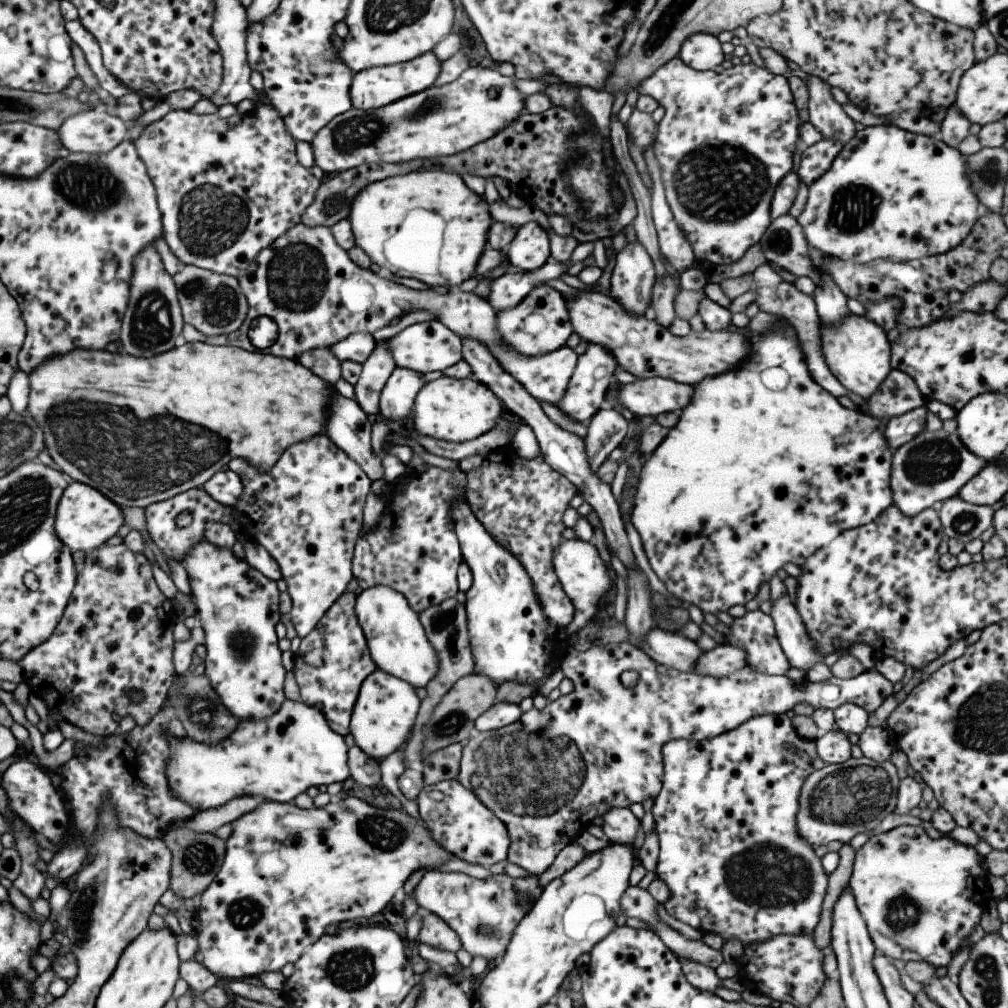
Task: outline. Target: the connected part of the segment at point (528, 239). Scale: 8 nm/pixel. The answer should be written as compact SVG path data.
M535 220L527 222L517 230L506 251L510 263L519 270L536 271L551 259L549 232Z

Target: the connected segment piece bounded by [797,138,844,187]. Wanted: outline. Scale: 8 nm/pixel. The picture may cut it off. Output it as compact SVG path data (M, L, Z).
M822 139L816 144L804 146L800 154L801 160L798 168L798 176L801 182L808 187L823 174L826 174L832 166L833 160L842 150L844 143L832 139Z

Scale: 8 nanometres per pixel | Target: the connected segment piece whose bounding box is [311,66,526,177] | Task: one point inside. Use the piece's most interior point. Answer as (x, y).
(442, 120)

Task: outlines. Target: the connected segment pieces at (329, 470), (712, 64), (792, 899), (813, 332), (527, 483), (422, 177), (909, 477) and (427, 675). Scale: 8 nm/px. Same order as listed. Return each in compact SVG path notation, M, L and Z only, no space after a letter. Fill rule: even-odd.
M326 434L316 435L312 439L288 447L270 472L263 473L241 458L233 458L226 468L238 474L243 484L242 496L235 507L225 507L216 502L204 488L190 489L144 509L149 535L164 552L168 561L176 559L182 563L186 552L205 538L204 530L208 520L230 526L240 523L243 529L241 535L247 534L264 546L279 564L281 578L286 582L288 594L291 596L291 620L297 636L303 639L312 632L334 601L346 591L348 582L354 577L351 569L352 559L358 537L361 535L363 508L371 491L372 481L358 463L338 448ZM182 512L188 512L192 516L192 522L188 526L180 527L176 523L176 517Z
M708 33L690 35L682 43L677 54L690 68L697 71L712 71L724 62L722 45L718 37Z
M787 713L754 717L735 729L703 741L676 739L663 744L663 785L651 810L655 820L654 828L659 836L659 857L654 871L669 888L669 898L663 905L676 920L700 929L703 933L721 936L724 941L738 939L745 947L765 943L778 935L813 934L821 919L829 874L825 874L821 858L814 853L814 847L799 833L796 815L802 785L806 777L815 771L813 760L818 757L816 748L814 740L805 739L796 733Z
M766 262L756 268L751 274L755 280L755 288L757 290L757 299L755 302L760 309L767 313L774 313L784 318L788 318L788 323L794 326L795 333L797 334L799 344L808 365L811 377L820 385L824 387L830 394L833 394L836 398L840 396L848 396L852 399L852 402L857 406L857 410L860 412L869 412L869 401L862 398L859 394L848 390L833 374L830 372L828 365L826 364L824 355L821 351L821 343L819 342L819 314L816 310L815 300L802 293L802 291L794 287L794 283L788 283L778 273L772 270L772 264Z
M506 445L486 453L480 466L469 470L466 478L465 500L470 505L474 516L484 525L493 539L502 545L502 548L508 550L522 563L527 575L530 576L535 595L547 618L558 627L566 628L574 618L575 606L554 570L553 552L566 540L562 537L562 532L567 528L562 521L562 515L566 508L570 507L570 500L578 494L577 488L562 473L556 472L542 455L527 460L514 451L509 451L509 446Z
M422 170L366 185L355 197L348 220L355 244L366 251L372 262L387 268L394 276L416 278L431 289L446 286L448 290L474 277L488 243L488 231L494 223L488 201L468 188L458 173Z
M943 429L920 431L912 440L898 447L891 460L893 503L906 515L914 516L958 494L988 461L972 454L957 433L948 435Z
M384 585L364 589L357 596L355 613L378 669L415 687L425 687L438 674L438 652L429 641L419 614L401 592Z

